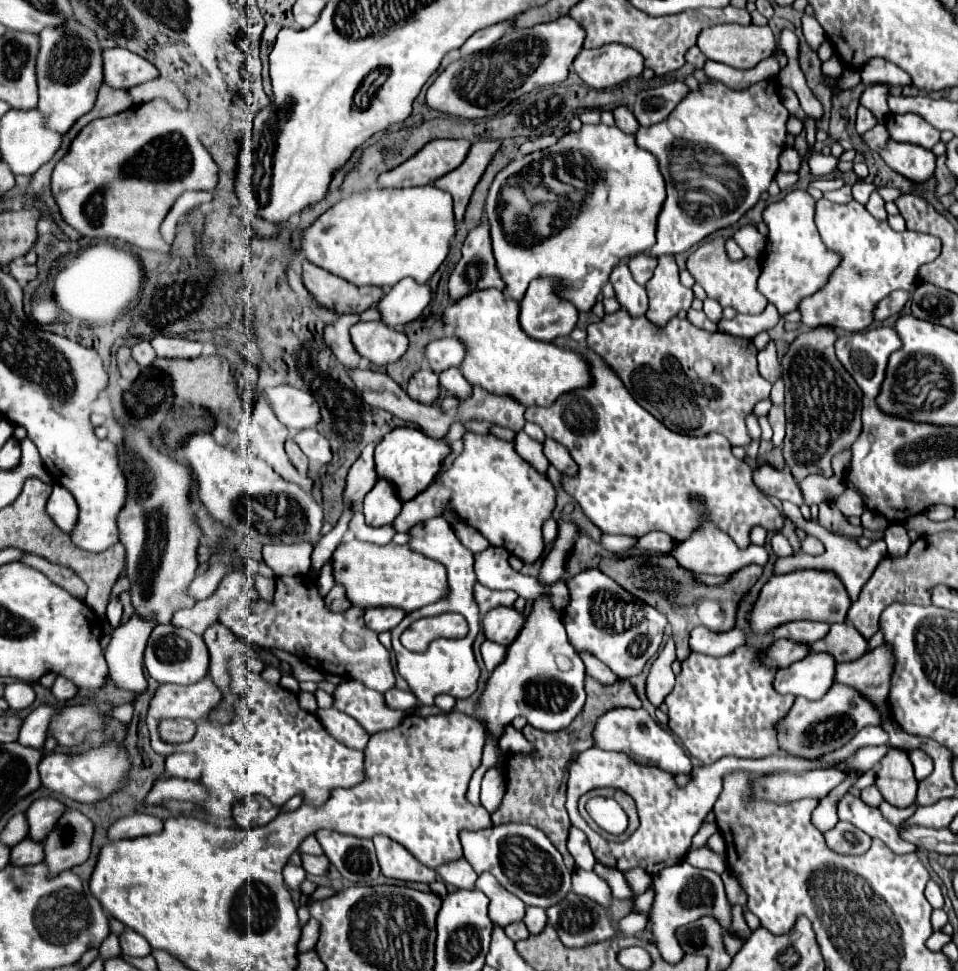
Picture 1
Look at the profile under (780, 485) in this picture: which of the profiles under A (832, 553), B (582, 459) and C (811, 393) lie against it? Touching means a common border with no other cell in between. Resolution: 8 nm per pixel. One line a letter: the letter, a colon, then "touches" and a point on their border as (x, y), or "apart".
A: touches (792, 503)
B: touches (757, 486)
C: touches (792, 474)

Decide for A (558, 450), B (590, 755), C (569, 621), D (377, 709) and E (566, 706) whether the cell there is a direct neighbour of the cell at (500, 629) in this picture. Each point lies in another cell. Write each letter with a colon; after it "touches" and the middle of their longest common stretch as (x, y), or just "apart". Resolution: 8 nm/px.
A: apart
B: apart
C: apart
D: apart
E: touches (518, 632)

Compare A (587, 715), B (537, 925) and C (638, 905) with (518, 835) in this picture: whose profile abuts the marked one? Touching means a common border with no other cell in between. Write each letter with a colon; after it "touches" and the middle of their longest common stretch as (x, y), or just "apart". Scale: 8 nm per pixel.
A: touches (545, 834)
B: touches (536, 907)
C: apart

